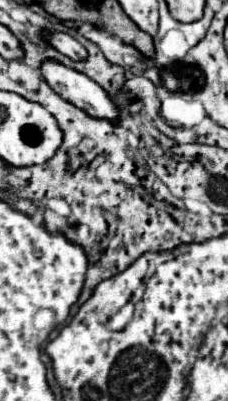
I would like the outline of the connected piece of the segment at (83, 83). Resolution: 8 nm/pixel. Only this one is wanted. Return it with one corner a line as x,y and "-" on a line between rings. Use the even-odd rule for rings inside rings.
45,61
41,65
41,75
57,95
85,111
89,117
107,119
111,123
119,121
119,107
111,101
107,91
87,75
57,61

